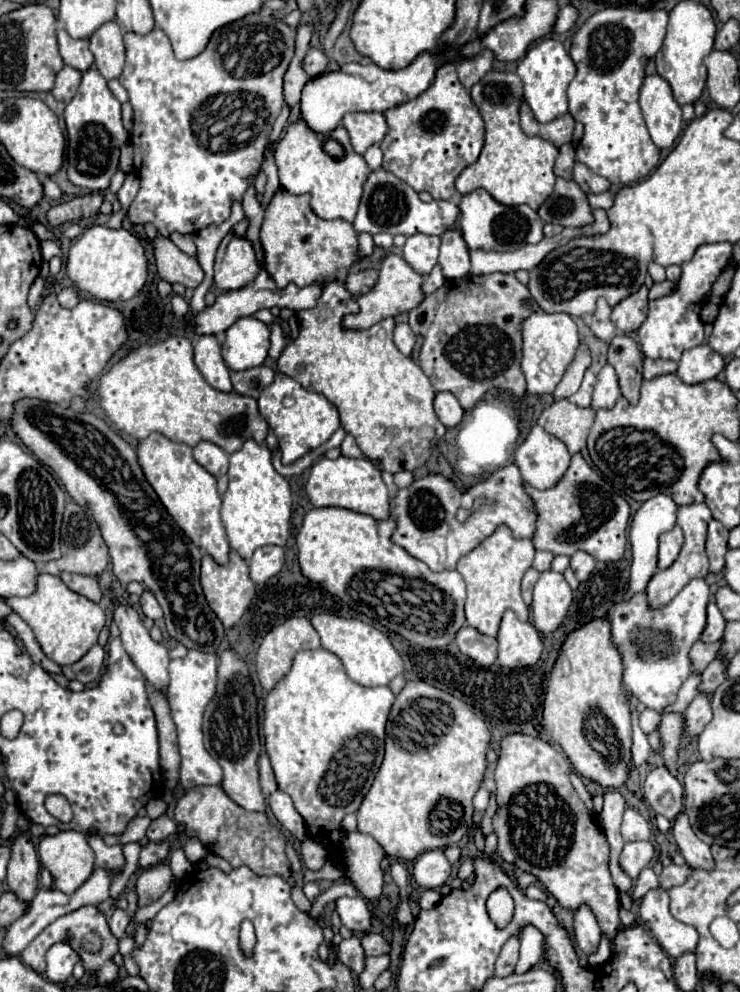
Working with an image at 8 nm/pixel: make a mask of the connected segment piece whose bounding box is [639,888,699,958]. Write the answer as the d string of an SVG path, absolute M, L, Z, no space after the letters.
M663 888L649 890L641 900L641 920L645 928L657 938L659 946L671 956L679 958L687 952L695 952L699 934L693 926L675 920L669 912L669 894Z

